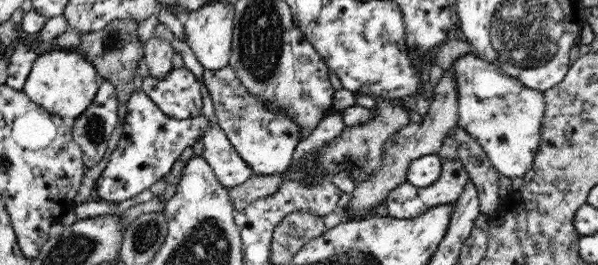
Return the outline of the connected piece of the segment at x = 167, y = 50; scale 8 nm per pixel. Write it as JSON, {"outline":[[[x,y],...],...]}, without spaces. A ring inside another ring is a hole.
{"outline":[[[153,34],[144,41],[144,60],[151,77],[167,77],[173,69],[172,56],[176,52],[173,42],[165,36]]]}

